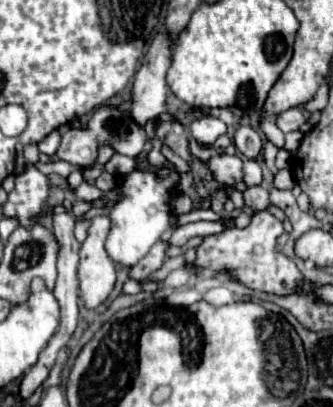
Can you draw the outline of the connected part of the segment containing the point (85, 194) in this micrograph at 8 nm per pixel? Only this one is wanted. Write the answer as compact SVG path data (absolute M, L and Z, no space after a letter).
M64 178L64 188L66 188L66 193L68 196L68 202L73 203L76 200L98 200L98 198L102 198L104 196L104 192L102 190L98 190L98 188L92 188L92 185L83 182L78 190L73 192L69 192L67 179Z

